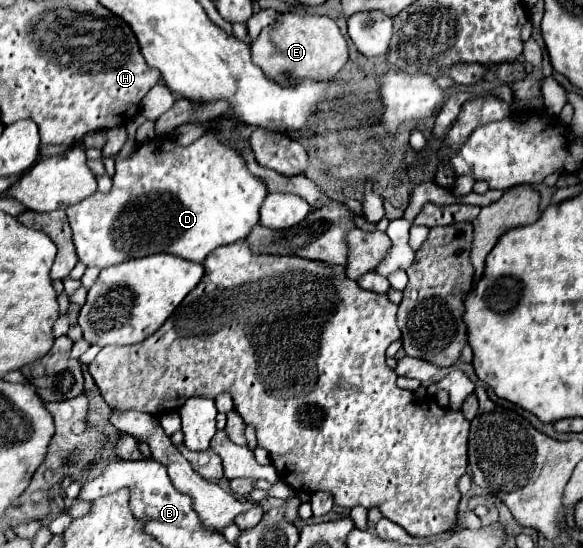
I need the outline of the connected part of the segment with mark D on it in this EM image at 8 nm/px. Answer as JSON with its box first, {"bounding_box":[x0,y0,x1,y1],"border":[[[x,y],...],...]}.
{"bounding_box":[66,135,266,269],"border":[[[204,135],[188,147],[180,147],[170,139],[154,139],[140,145],[128,159],[118,159],[110,193],[94,193],[86,201],[68,207],[66,213],[74,231],[78,259],[86,267],[104,269],[154,253],[172,253],[194,263],[202,263],[212,249],[236,243],[248,235],[260,219],[258,211],[266,195],[266,185],[248,173],[244,159],[228,145],[216,141],[216,137]]]}

